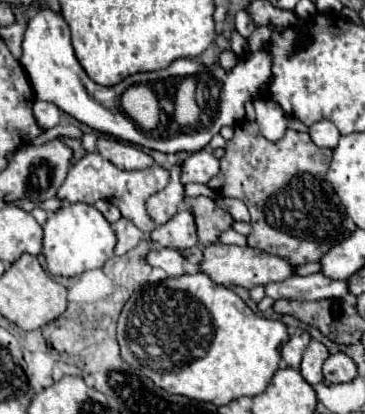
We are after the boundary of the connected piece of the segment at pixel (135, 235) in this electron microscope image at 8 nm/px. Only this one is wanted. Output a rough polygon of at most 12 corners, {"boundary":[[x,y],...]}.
{"boundary":[[125,217],[115,225],[115,255],[131,251],[145,235]]}

